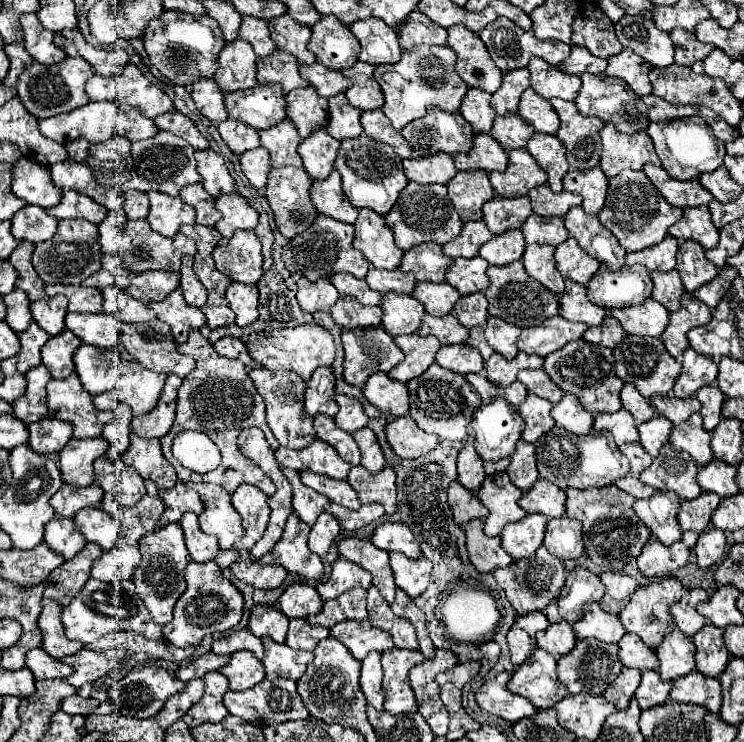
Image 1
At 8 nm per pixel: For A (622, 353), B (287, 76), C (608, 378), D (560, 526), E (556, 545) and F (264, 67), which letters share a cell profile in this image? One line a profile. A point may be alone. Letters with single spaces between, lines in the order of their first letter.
A
B F
C
D E

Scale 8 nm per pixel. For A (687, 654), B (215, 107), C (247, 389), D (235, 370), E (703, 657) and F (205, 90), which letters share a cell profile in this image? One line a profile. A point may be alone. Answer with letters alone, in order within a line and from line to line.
A
B F
C D
E

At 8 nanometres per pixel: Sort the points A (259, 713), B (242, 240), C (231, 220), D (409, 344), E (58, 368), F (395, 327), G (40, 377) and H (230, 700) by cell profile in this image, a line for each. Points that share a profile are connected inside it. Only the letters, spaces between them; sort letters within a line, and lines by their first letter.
A H
B
C
D
E
F
G

